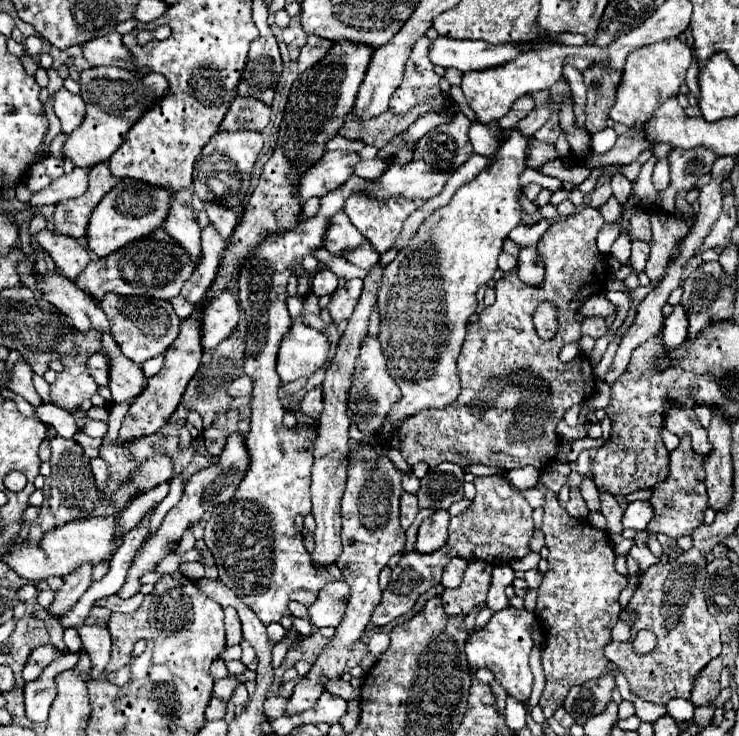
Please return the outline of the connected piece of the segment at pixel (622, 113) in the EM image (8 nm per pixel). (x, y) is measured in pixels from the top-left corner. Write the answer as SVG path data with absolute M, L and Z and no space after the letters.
M678 38L654 42L640 50L630 52L624 64L622 82L618 84L616 90L616 102L610 108L610 118L628 128L638 128L640 124L646 124L656 112L660 102L664 102L668 96L678 94L678 88L686 78L690 60L692 60L692 52L688 44L680 42Z

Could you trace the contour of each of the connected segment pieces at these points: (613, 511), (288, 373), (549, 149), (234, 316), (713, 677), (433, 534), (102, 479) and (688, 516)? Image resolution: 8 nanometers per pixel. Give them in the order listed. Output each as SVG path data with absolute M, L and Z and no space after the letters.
M608 492L600 494L600 504L602 504L602 514L606 518L606 530L610 534L620 534L624 530L624 526L622 526L624 510L616 502L616 498L612 494L608 494Z
M300 296L288 298L292 328L288 336L284 336L276 360L276 372L284 384L302 376L312 376L318 368L324 366L330 350L330 344L322 332L300 324L302 302L304 300L300 300Z
M530 138L530 146L528 146L528 158L526 158L526 166L528 168L540 168L544 162L556 158L556 148L552 144L540 142L536 138Z
M230 292L214 294L202 308L202 350L212 350L226 340L240 318L238 304Z
M714 658L698 674L698 678L694 682L692 698L690 698L694 706L710 706L718 698L718 694L722 690L722 686L720 686L720 670L722 670L722 660Z
M436 510L430 518L426 518L418 528L416 550L422 554L430 554L442 548L448 538L448 522L450 522L450 516L446 510L444 512Z
M92 458L90 466L92 466L92 474L94 474L94 480L96 480L96 486L100 490L104 490L106 484L108 484L108 470L106 470L104 460L102 458Z
M688 438L680 440L680 446L670 454L670 476L668 480L656 484L652 488L652 508L654 508L654 520L648 524L648 532L652 534L668 534L672 540L678 536L690 536L696 526L702 524L704 510L708 508L706 498L706 486L704 486L704 458L696 456L688 444Z

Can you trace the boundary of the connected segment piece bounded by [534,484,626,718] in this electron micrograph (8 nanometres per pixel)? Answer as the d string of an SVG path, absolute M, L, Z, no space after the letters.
M538 484L536 488L542 490L542 492L546 492L544 522L542 522L542 528L540 528L540 530L544 532L544 536L546 536L546 548L550 550L550 554L548 554L548 564L550 564L550 568L548 568L548 572L544 574L544 580L542 580L540 588L538 588L538 604L536 604L536 610L534 610L536 618L542 622L542 628L544 628L542 666L544 666L544 674L546 674L546 686L544 686L544 692L542 692L542 698L540 698L540 706L542 706L542 710L544 710L544 716L550 718L550 716L556 712L556 708L560 708L560 706L564 704L564 698L566 698L566 694L568 694L568 690L570 690L572 686L584 684L586 680L594 680L594 678L600 678L600 676L606 674L606 670L608 670L608 658L604 656L604 646L612 640L612 634L610 634L610 632L612 632L612 628L616 626L618 614L620 614L620 610L622 610L622 606L618 604L618 596L620 596L620 592L626 588L626 576L622 576L622 574L618 574L618 572L614 570L616 554L614 554L614 550L612 550L612 546L610 546L610 536L608 536L608 532L596 530L596 528L590 526L586 520L576 520L576 518L572 518L572 516L558 504L558 498L556 498L554 492L548 492L548 488L544 488L542 484Z

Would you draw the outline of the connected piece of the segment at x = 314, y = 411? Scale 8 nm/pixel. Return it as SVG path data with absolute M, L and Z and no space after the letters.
M320 388L310 390L310 392L302 398L300 408L302 408L302 412L304 412L304 414L314 416L314 420L318 420L320 412L322 412L322 390L320 390Z

